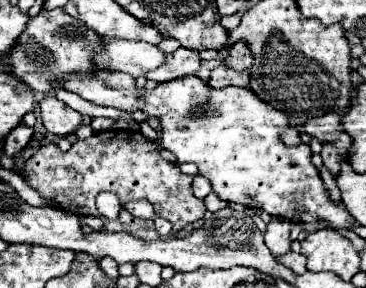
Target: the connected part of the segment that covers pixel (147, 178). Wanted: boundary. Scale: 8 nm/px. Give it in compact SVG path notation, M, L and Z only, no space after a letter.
M129 130L97 132L87 140L77 140L67 152L61 152L55 144L41 146L39 152L25 164L23 172L25 182L33 190L77 216L101 216L95 206L95 198L103 190L117 194L123 206L131 200L145 198L153 204L157 216L173 224L171 238L175 238L183 226L203 218L207 210L203 200L195 198L191 190L193 176L183 174L179 166L161 158L159 148L151 144L151 140Z

